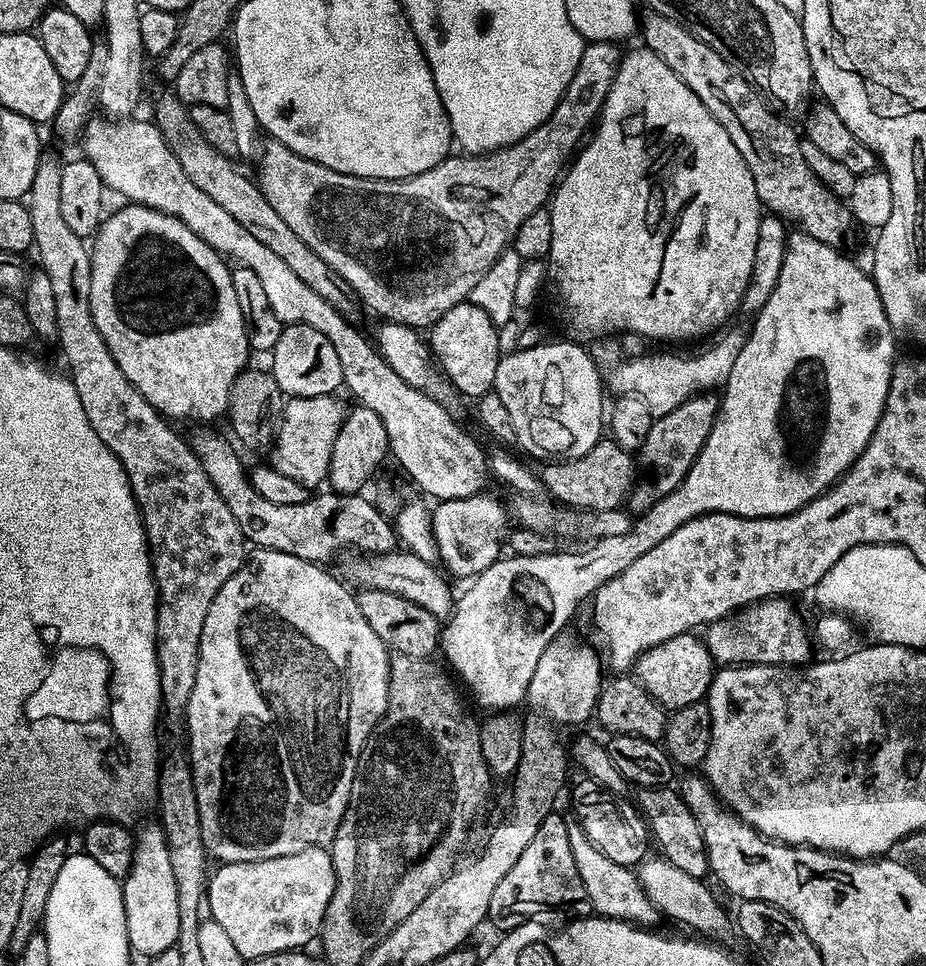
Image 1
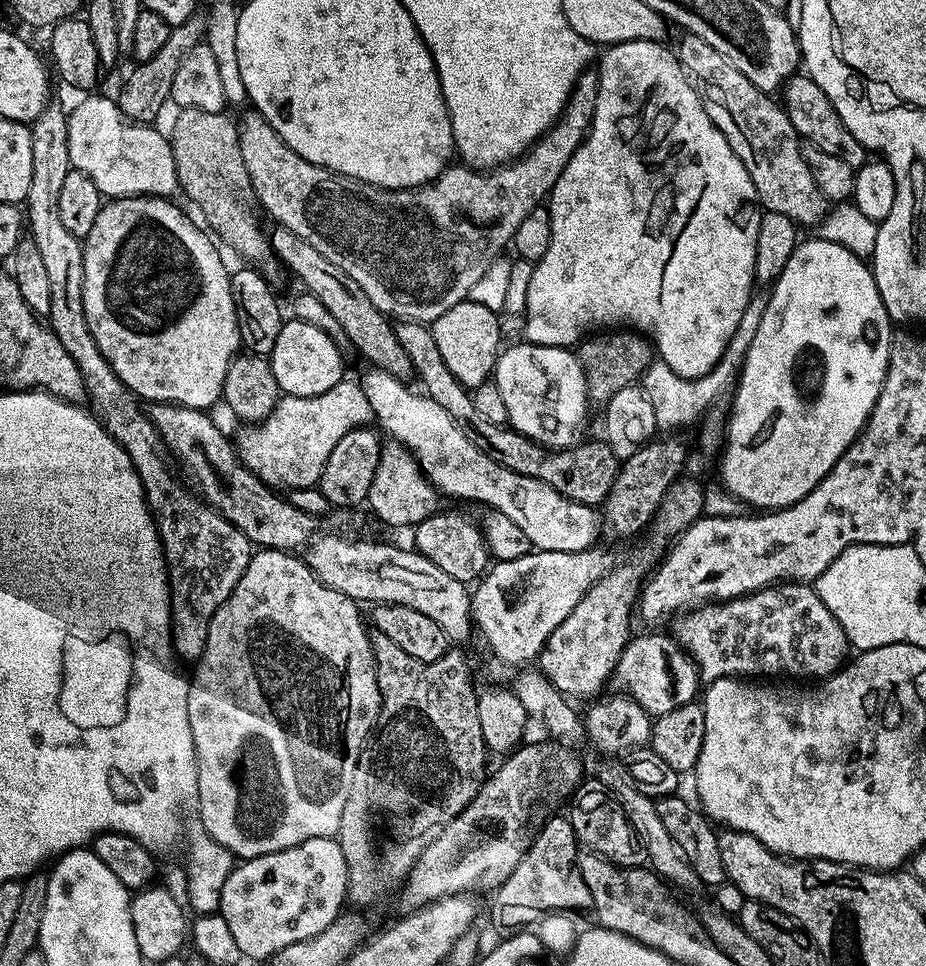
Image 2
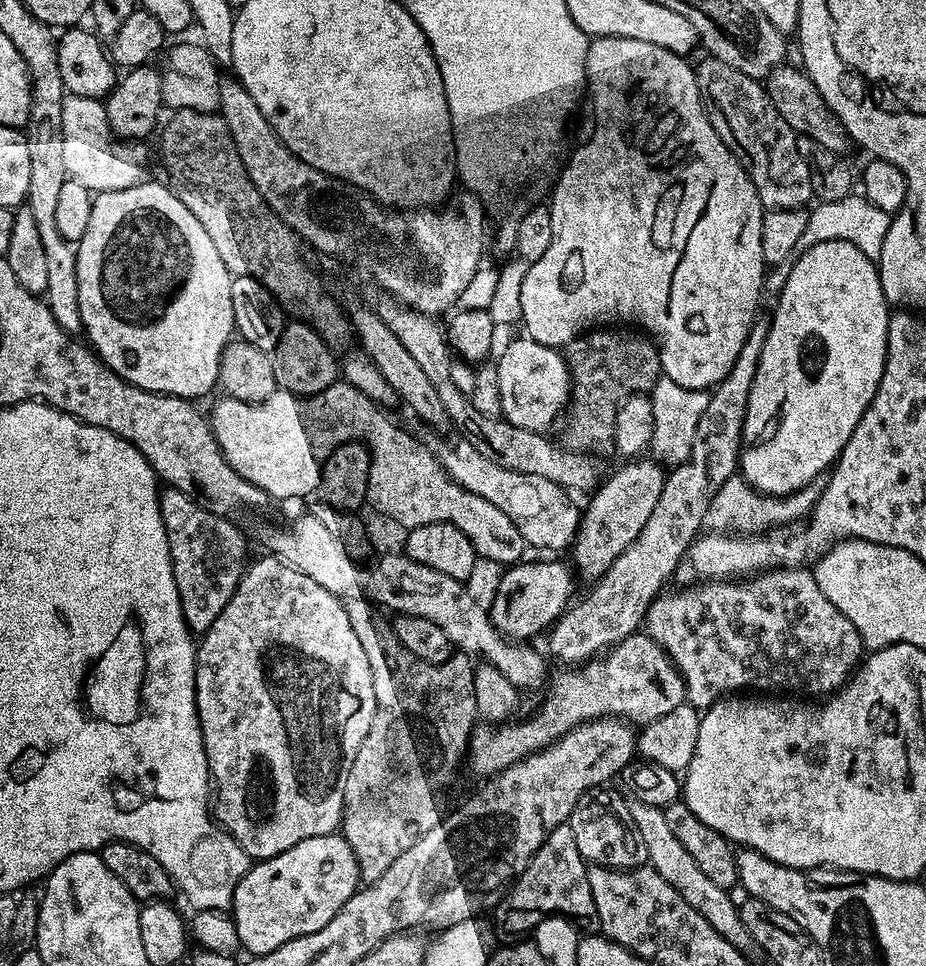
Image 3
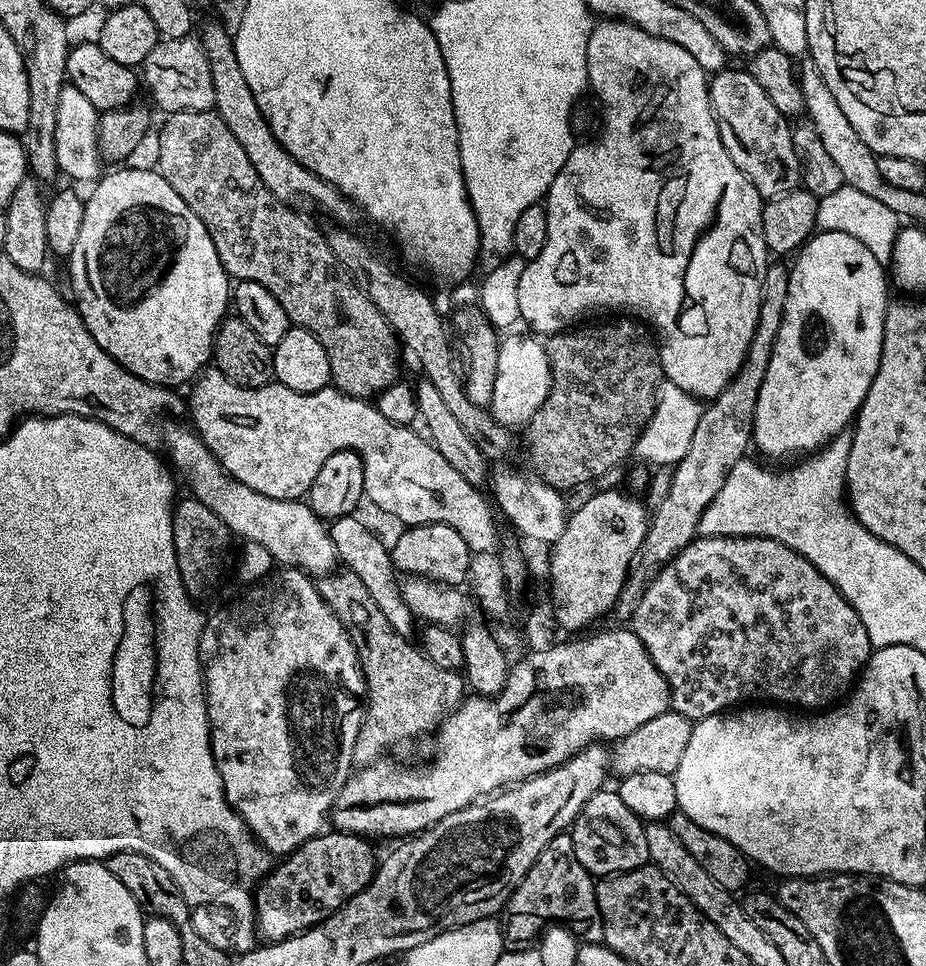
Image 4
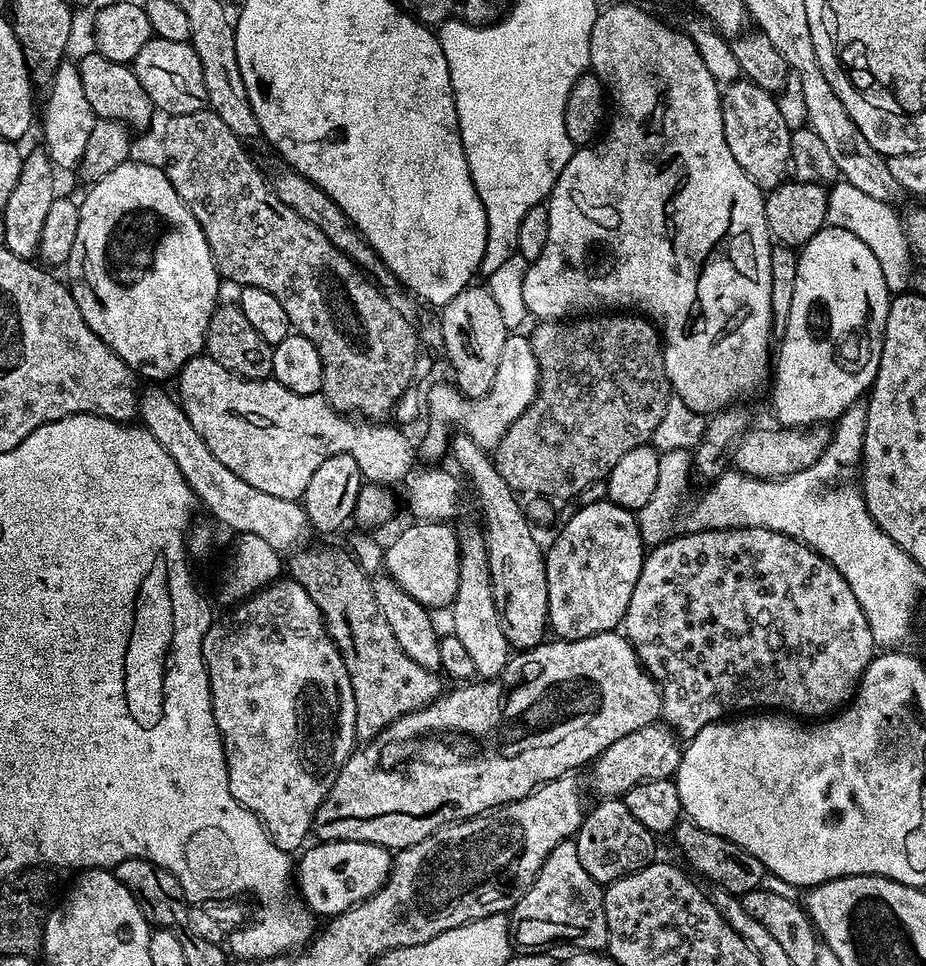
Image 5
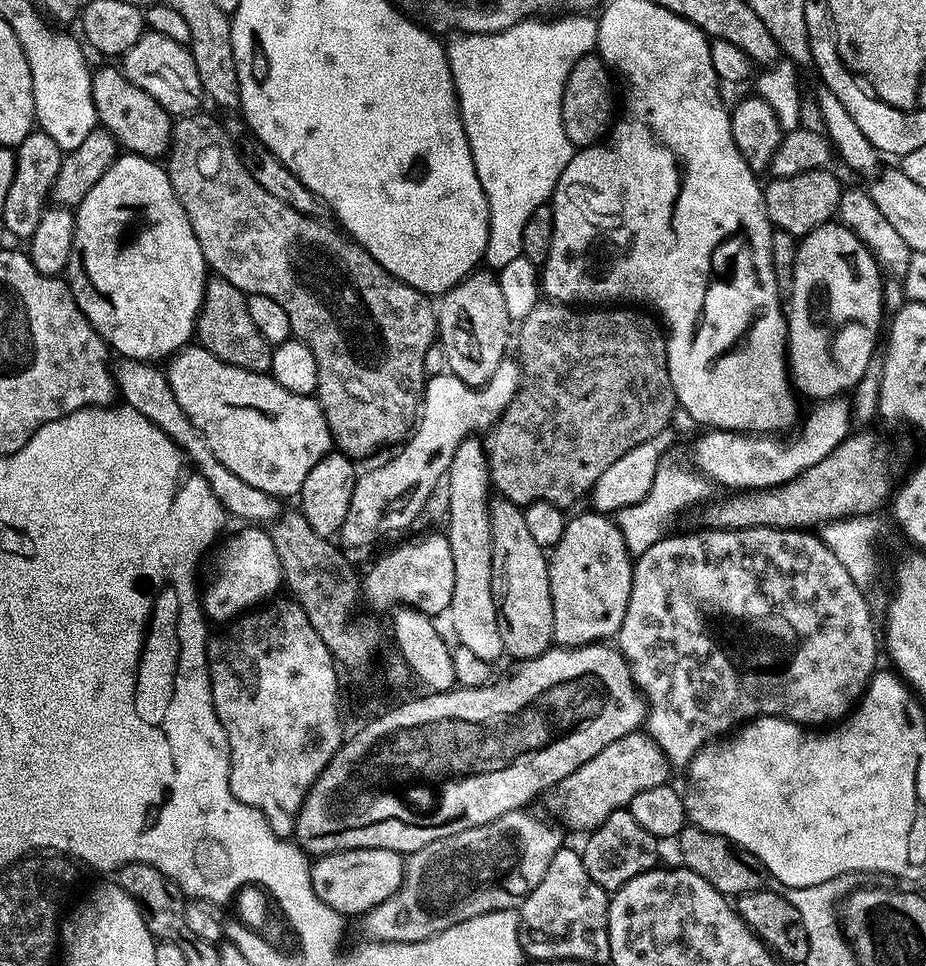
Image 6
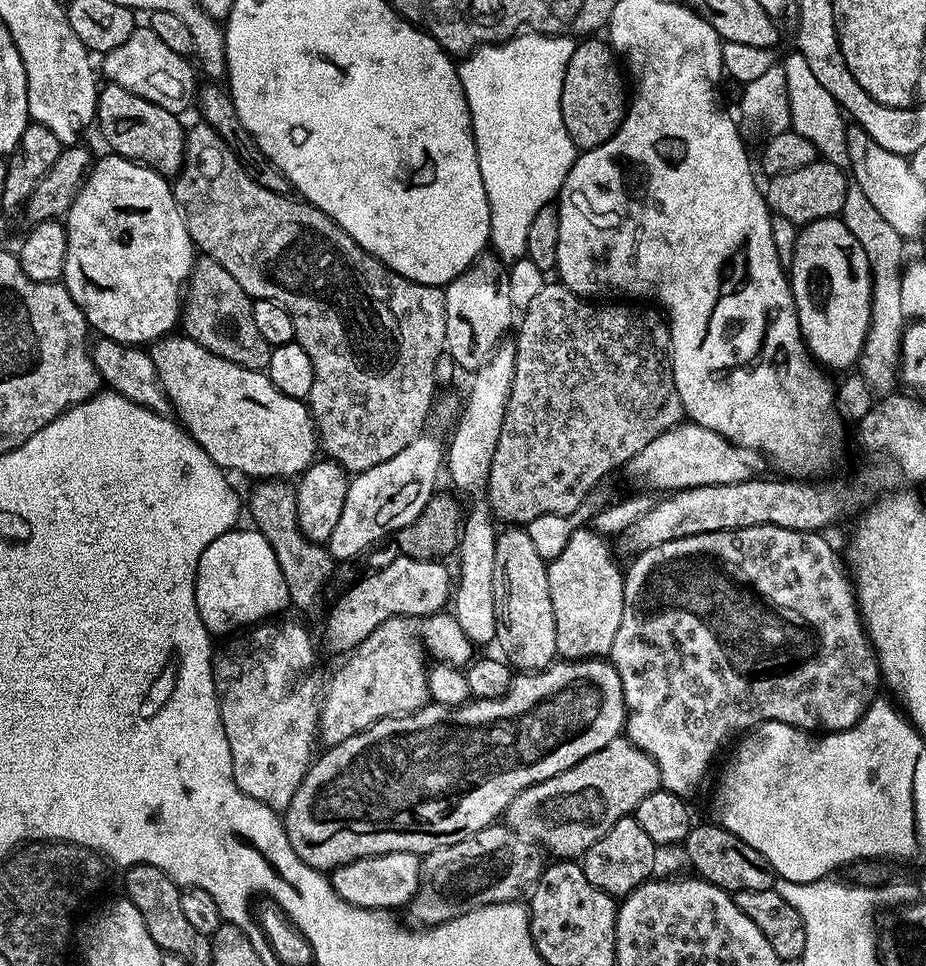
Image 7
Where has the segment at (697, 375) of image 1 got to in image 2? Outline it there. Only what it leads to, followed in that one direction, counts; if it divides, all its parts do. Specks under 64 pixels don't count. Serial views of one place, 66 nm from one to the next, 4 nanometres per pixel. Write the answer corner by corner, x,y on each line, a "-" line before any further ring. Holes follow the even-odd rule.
753,291
750,302
746,306
746,314
742,314
742,322
738,322
738,330
734,330
724,357
705,376
700,376
696,380
687,380
674,374
674,370
666,366
664,361
656,360
649,364
642,377
642,387
652,402
659,429
684,428
687,424
695,425
700,417
723,397
720,395
724,391
725,393
729,391
730,385
737,379
740,367
744,365
746,350
750,350
750,342
754,342
754,334
758,334
758,325
762,323
762,314
766,314
766,306
770,306
768,292

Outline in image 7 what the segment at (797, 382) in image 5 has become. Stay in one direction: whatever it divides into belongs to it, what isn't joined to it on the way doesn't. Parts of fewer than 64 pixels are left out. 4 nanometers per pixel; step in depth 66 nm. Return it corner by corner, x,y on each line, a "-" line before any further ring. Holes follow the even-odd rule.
835,216
822,218
803,225
797,231
790,265
790,283
796,317
800,323
800,335
804,338
804,345
808,347
809,356
828,370
848,368
851,364
853,367
859,361
860,351
866,342
870,326
872,271
868,265
866,250
862,250
858,238
850,234
843,219

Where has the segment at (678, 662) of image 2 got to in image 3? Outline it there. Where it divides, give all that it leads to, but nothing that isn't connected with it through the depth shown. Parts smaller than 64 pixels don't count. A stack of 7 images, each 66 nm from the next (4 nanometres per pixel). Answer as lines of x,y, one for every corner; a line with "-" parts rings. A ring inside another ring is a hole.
637,630
627,636
621,644
615,645
603,654
579,665
568,666
551,680
547,685
548,697
544,705
533,714
529,720
521,724
504,722
499,726
480,726
472,733
471,741
466,753
467,763
472,763
472,768
483,778
491,778
497,772
502,772
512,764
526,759
533,752
540,752
543,748
549,748
556,740
560,740
577,724
585,724
588,720
599,720
602,716
615,716
623,718
633,725
643,726
662,718
662,714
670,714
674,706
685,703
684,680
680,671
674,667
667,652
658,646
643,631

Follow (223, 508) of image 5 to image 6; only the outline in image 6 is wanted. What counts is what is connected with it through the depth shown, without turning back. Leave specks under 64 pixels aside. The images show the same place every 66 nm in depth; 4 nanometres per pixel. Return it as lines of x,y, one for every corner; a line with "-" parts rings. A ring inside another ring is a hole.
120,358
111,365
111,370
119,399
127,407
138,410
142,418
150,418
150,422
154,422
154,426
158,426
162,434
169,436
184,451
185,456
191,460
192,467
202,474
202,478
206,478
210,490
214,490
218,502
229,517
237,516
244,520
240,522
247,522
252,526
264,526
275,521
282,511
281,501
262,490
254,490
254,486
246,486
246,482
242,482
238,474
230,474
230,470
226,470
226,466
222,466
222,462
214,458
214,450
206,446
206,438
194,426
194,422
186,418
186,410
178,406
178,398
174,398
174,390
170,390
168,373
163,367
146,360

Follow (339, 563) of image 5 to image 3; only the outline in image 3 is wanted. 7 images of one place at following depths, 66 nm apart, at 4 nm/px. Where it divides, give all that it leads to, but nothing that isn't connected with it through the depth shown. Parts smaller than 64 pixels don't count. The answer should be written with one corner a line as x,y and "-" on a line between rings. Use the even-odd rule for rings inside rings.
353,596
347,601
350,626
362,642
362,650
370,662
370,678
374,678
374,722
354,754
354,766
346,774
344,791
344,815
342,835
354,850
354,858
360,867
361,881
371,882
382,878
395,859
400,858
420,836
425,836
442,819
440,802
448,783
466,760
472,733
478,724
476,699
474,698
474,674
477,665
468,654
454,654
445,664
422,662
394,634
389,617
372,601
363,596

